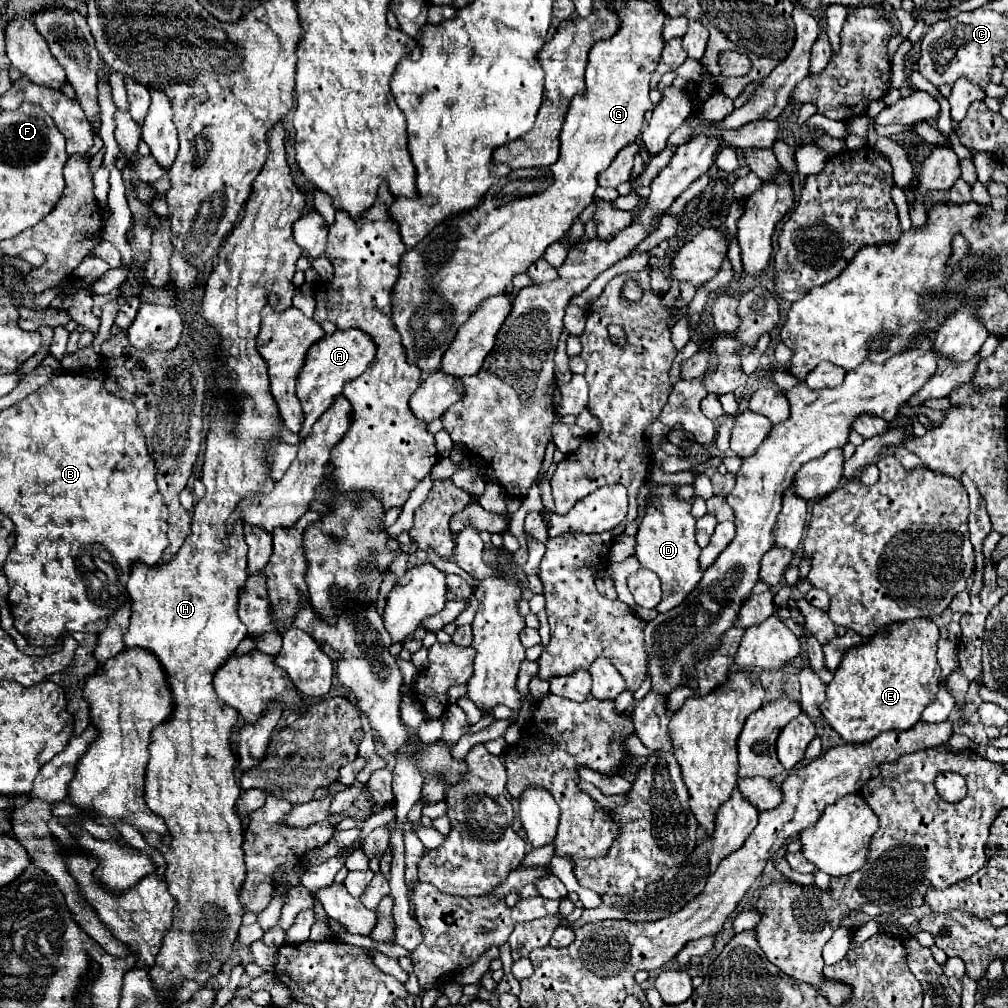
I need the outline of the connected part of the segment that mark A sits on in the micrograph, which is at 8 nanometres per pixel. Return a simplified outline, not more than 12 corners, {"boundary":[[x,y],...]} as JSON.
{"boundary":[[360,328],[310,346],[298,380],[300,438],[376,358]]}

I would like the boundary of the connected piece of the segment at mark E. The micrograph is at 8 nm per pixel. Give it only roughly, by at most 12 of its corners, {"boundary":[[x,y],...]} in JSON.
{"boundary":[[938,626],[848,650],[820,706],[848,744],[910,730],[936,700]]}

